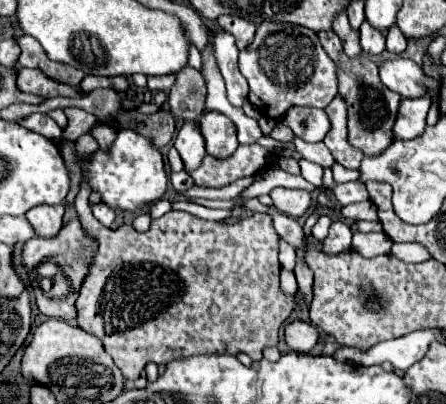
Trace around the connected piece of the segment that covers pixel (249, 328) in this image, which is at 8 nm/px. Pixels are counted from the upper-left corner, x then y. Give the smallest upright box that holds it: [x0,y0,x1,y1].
[74,186,298,382]

